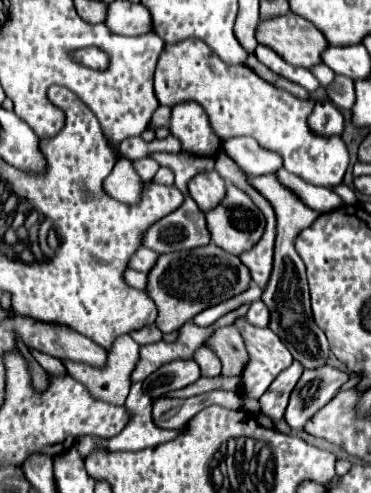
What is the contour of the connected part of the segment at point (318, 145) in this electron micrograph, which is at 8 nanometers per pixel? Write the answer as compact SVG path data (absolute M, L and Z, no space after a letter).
M187 38L177 44L165 44L157 70L155 94L159 104L173 106L185 100L195 100L209 116L209 124L221 140L235 136L251 136L263 148L275 150L283 156L283 168L297 174L309 184L333 188L339 184L349 166L349 152L341 136L319 136L309 128L309 114L315 100L301 100L287 90L259 78L245 64L225 64L205 42Z

